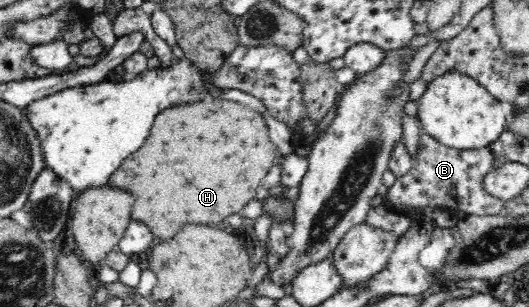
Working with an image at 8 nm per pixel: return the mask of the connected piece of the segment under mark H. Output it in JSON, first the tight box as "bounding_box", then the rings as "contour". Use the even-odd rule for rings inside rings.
{"bounding_box":[109,98,277,238],"contour":[[[215,98],[160,112],[145,146],[123,162],[109,184],[135,194],[131,212],[135,220],[147,222],[157,238],[173,238],[183,224],[219,224],[229,214],[239,212],[255,198],[261,180],[277,158],[277,146],[269,139],[261,113],[237,101]]]}

